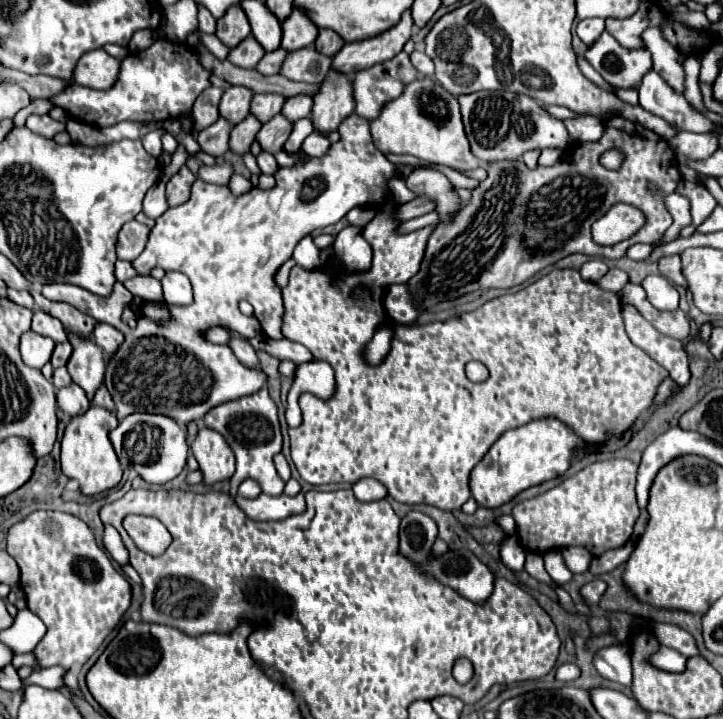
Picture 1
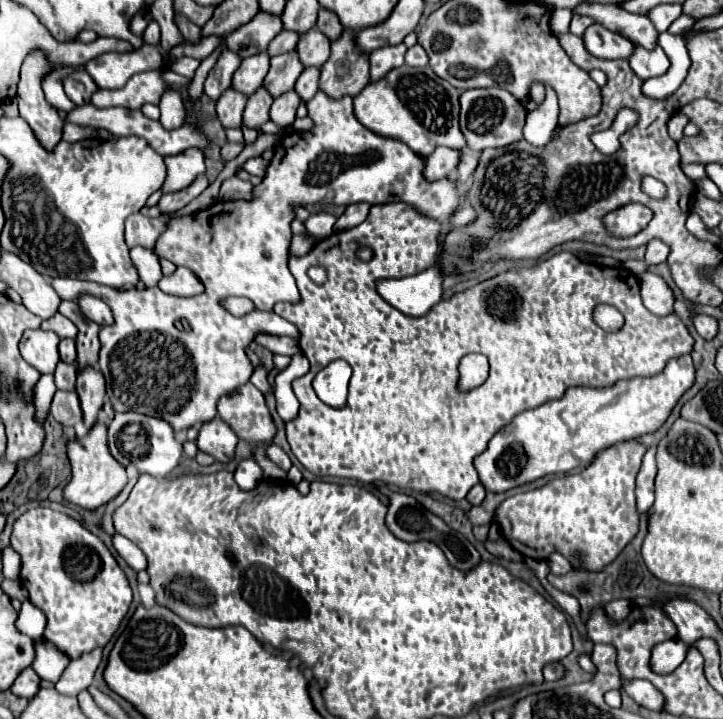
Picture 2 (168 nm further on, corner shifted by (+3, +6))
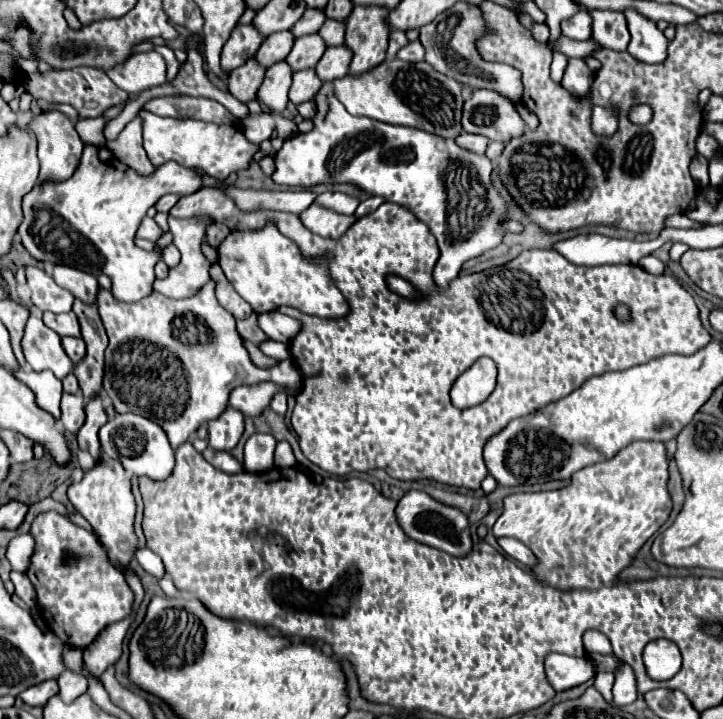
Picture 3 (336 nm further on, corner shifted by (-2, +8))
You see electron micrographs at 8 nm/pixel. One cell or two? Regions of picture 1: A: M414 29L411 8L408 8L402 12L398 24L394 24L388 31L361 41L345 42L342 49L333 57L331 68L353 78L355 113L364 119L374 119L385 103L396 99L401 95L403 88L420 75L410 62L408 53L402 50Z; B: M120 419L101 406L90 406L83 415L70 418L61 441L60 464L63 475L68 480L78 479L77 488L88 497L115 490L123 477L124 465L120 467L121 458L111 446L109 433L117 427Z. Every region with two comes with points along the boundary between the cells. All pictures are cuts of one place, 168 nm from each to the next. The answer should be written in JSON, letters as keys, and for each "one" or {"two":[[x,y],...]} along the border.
{"A":{"two":[[402,50],[392,58],[358,70],[352,77]]},"B":"one"}

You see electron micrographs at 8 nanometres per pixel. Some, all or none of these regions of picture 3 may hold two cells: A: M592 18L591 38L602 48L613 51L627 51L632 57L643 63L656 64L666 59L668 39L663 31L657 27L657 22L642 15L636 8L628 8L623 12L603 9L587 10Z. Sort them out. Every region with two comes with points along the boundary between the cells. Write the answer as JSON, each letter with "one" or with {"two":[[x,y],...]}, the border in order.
{"A":{"two":[[623,12],[627,31],[630,35],[627,50]]}}

